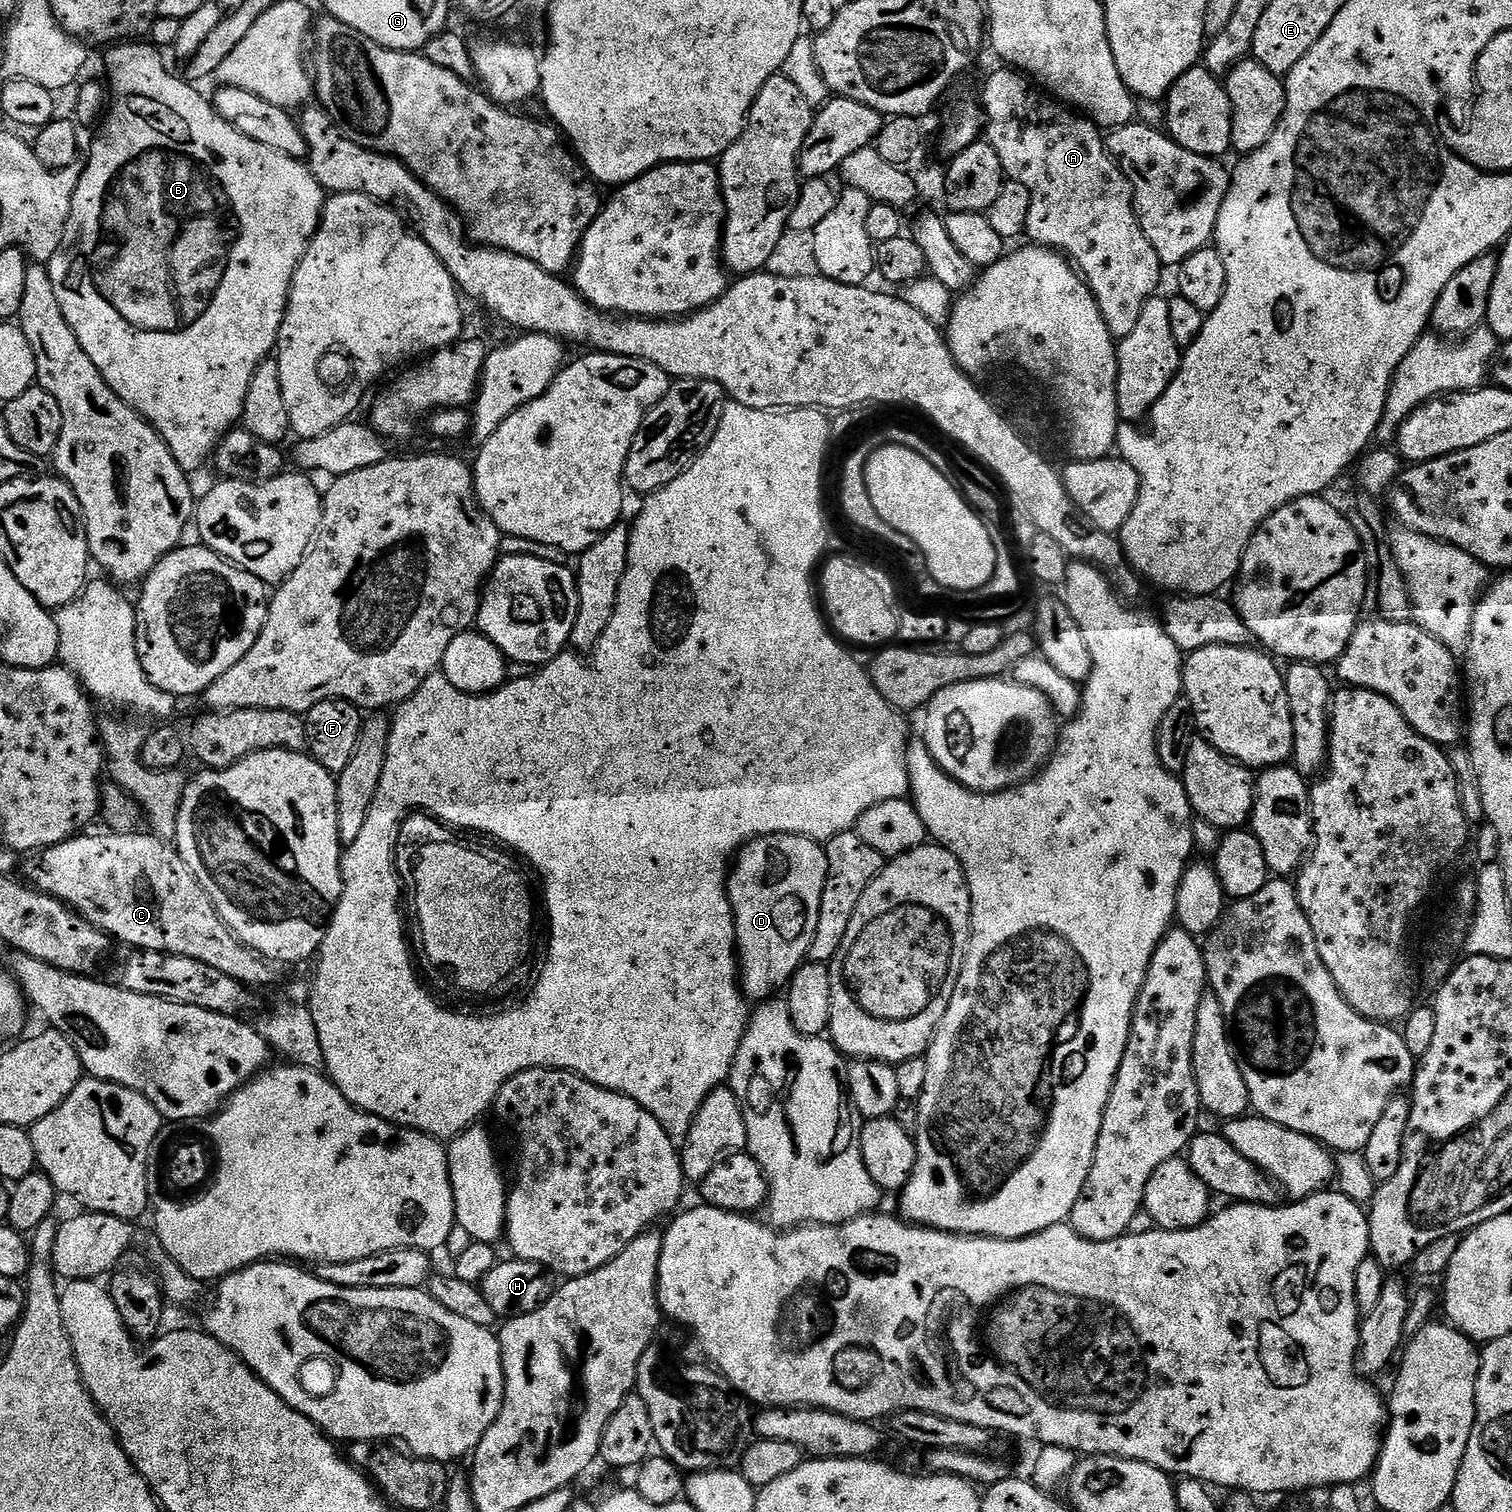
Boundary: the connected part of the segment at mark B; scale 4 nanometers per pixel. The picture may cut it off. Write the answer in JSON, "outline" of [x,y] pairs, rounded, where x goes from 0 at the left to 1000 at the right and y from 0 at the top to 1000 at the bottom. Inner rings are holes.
{"outline":[[[74,37],[71,40],[71,45],[75,48],[74,58],[77,60],[77,64],[75,66],[73,64],[73,73],[68,77],[65,83],[66,88],[58,101],[58,109],[53,114],[53,120],[50,121],[46,142],[41,155],[41,163],[38,163],[38,168],[36,168],[36,171],[30,175],[32,183],[33,187],[36,187],[38,202],[41,202],[41,208],[44,213],[46,213],[54,231],[60,234],[60,239],[65,242],[67,250],[70,250],[75,261],[78,261],[78,263],[84,266],[103,283],[114,298],[114,302],[118,306],[119,310],[127,313],[129,313],[129,310],[134,309],[137,304],[138,306],[144,294],[157,282],[161,274],[165,250],[168,250],[168,245],[171,245],[173,239],[181,235],[190,204],[193,185],[196,177],[202,168],[204,161],[208,157],[212,149],[212,141],[214,139],[216,128],[200,105],[190,103],[179,97],[173,97],[173,94],[168,94],[168,91],[163,91],[163,89],[158,87],[154,82],[149,81],[149,78],[143,75],[140,65],[134,66],[127,59],[129,58],[126,55],[122,54],[119,58],[116,49],[110,48],[107,43],[97,42],[95,40],[90,42],[87,37]],[[95,68],[104,71],[106,79],[101,81],[101,91],[99,93],[95,93],[93,95],[87,93],[85,95],[85,101],[82,101],[82,77],[87,75],[87,69]],[[114,71],[118,76],[122,77],[122,82],[116,79]]]}

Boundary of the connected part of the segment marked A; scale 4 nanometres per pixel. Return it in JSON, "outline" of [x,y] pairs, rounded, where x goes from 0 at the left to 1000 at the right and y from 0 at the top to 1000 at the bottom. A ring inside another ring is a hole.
{"outline":[[[667,44],[662,44],[662,46],[662,48],[657,48],[651,56],[649,74],[652,77],[652,92],[653,95],[657,97],[657,99],[660,102],[660,104],[664,110],[665,117],[671,120],[676,120],[676,123],[679,123],[679,126],[681,126],[683,136],[681,136],[681,144],[680,145],[679,158],[683,158],[681,159],[683,162],[694,164],[703,168],[711,175],[714,182],[717,183],[717,187],[724,194],[731,216],[739,226],[742,226],[745,224],[745,221],[749,220],[750,216],[755,208],[755,202],[758,202],[758,200],[761,196],[765,195],[767,190],[765,190],[767,188],[767,179],[769,179],[766,168],[763,165],[763,163],[761,163],[761,157],[758,157],[757,150],[754,149],[754,144],[751,140],[751,128],[749,126],[745,115],[739,110],[738,105],[733,102],[731,91],[722,79],[714,73],[710,73],[708,71],[699,67],[698,65],[691,65],[688,59],[681,51],[674,47]]]}

